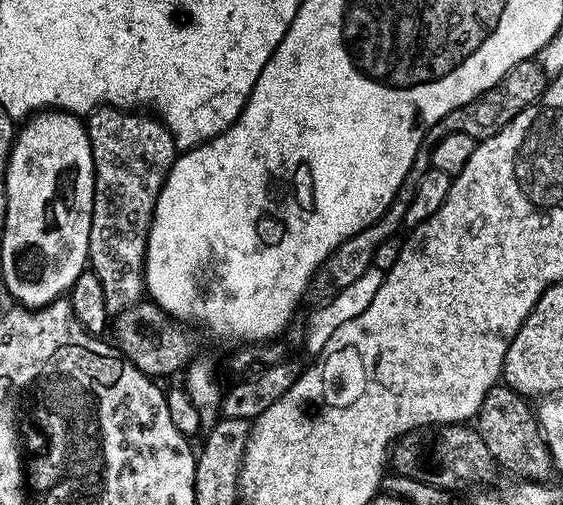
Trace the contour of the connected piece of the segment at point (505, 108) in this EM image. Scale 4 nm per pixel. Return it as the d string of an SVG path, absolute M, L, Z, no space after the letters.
M536 59L524 60L505 75L495 86L485 91L484 96L459 106L447 113L435 126L431 126L427 133L427 140L430 145L438 144L447 134L452 132L471 132L473 139L480 142L489 136L495 135L515 114L527 110L527 106L537 103L545 92L547 77Z

